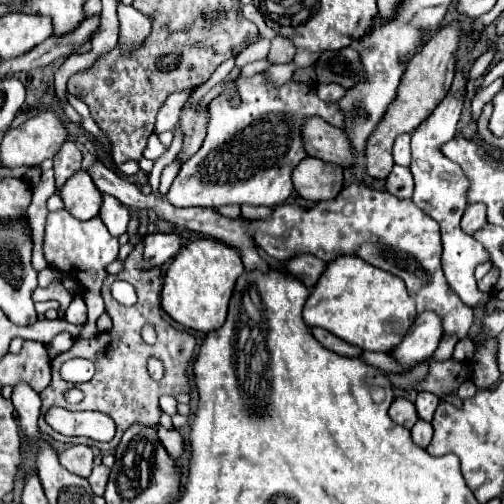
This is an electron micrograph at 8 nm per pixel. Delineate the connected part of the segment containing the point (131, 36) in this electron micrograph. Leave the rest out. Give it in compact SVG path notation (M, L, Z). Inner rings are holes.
M118 4L118 18L120 18L120 46L122 50L138 48L150 34L150 18L134 10L134 6Z

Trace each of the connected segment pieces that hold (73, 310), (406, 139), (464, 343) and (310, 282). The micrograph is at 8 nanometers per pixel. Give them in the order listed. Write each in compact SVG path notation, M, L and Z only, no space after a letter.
M74 298L66 310L66 320L70 324L76 324L76 326L82 326L86 322L86 304L82 298Z
M402 134L396 138L392 148L394 162L400 166L410 166L410 134Z
M462 338L456 348L454 348L454 358L458 360L470 360L474 356L474 350L472 350L472 340L470 338Z
M300 254L298 258L292 258L290 262L286 262L286 270L292 276L296 276L306 288L314 288L316 282L320 280L320 274L324 274L326 270L326 262L310 254Z

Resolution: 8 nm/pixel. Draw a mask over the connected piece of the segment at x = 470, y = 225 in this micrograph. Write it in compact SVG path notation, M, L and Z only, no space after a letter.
M480 202L468 204L464 210L464 216L462 216L462 230L472 234L474 230L482 228L484 224L486 224L486 206L482 206Z

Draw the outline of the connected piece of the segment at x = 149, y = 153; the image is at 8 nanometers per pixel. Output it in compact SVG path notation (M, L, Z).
M152 134L152 138L148 140L148 144L146 144L146 148L144 148L144 158L156 160L156 158L160 158L164 152L166 152L166 146L160 144L160 140L158 140L156 134Z

